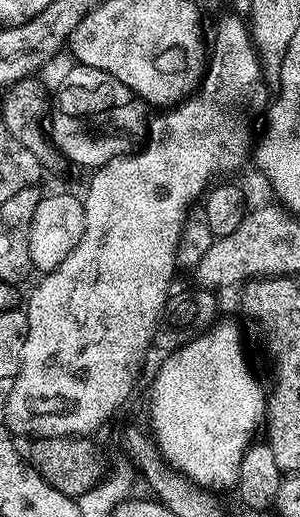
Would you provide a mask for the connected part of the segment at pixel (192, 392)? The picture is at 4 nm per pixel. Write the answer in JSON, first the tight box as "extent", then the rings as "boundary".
{"extent":[151,324,267,491],"boundary":[[[218,324],[208,332],[195,337],[187,345],[172,352],[170,355],[163,357],[163,366],[155,373],[155,382],[151,385],[151,425],[155,444],[159,446],[163,453],[163,458],[172,465],[177,471],[181,471],[191,481],[202,485],[204,489],[211,491],[217,489],[227,489],[236,484],[239,479],[239,468],[241,467],[241,459],[245,455],[247,446],[252,444],[255,433],[255,428],[262,426],[265,421],[265,414],[267,412],[267,399],[265,396],[265,389],[259,386],[257,378],[251,374],[251,369],[247,366],[247,361],[243,358],[243,341],[239,338],[239,329],[235,325]]]}

